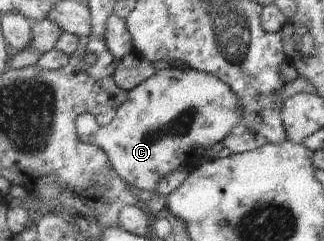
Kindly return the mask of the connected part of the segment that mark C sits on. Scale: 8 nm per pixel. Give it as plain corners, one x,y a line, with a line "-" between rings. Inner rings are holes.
171,65
168,69
158,70
153,77
129,92
127,99
110,125
101,127
99,121
90,114
80,116
76,121
79,138
83,142
100,146
110,158
116,173
129,186
154,193
161,179
165,179
169,173
186,165
189,167
199,165
199,161
207,155
207,151
213,145
223,142
243,115
239,97
226,82
215,75
191,67
185,69

